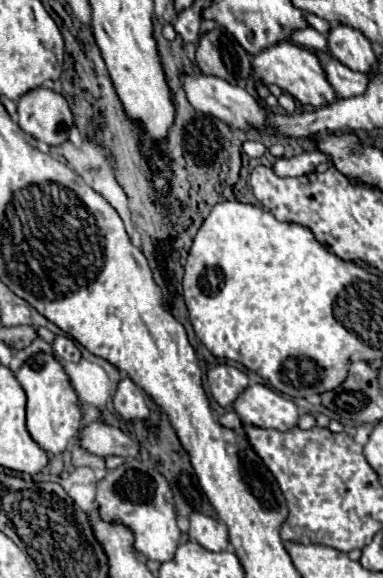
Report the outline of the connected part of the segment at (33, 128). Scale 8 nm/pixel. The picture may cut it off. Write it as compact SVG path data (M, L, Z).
M36 88L24 94L18 102L18 126L22 132L48 146L60 146L68 140L68 130L74 124L72 110L64 96L48 88Z

